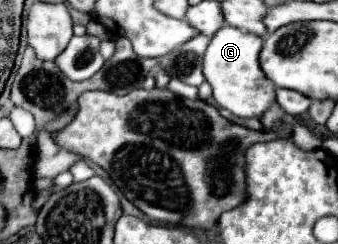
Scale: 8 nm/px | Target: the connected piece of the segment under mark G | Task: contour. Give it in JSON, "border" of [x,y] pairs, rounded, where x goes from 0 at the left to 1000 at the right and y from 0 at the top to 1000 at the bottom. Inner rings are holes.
{"border":[[[657,107],[621,164],[604,221],[604,320],[633,369],[633,410],[651,443],[680,451],[716,484],[769,484],[781,451],[811,418],[817,352],[787,320],[769,279],[763,221],[775,197],[775,156],[716,131],[686,107]]]}

